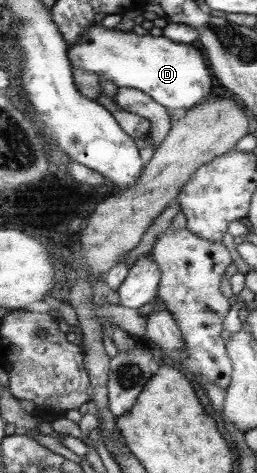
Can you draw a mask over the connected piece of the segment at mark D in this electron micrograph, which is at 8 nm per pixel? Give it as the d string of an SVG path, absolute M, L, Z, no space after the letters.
M97 24L69 46L69 58L74 68L94 72L99 78L103 76L118 87L141 90L168 109L195 107L205 101L213 88L211 70L205 54L197 50L197 45L179 44L163 35L139 36Z

